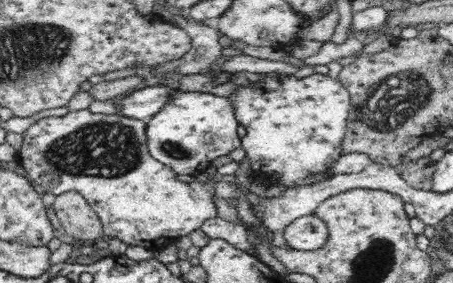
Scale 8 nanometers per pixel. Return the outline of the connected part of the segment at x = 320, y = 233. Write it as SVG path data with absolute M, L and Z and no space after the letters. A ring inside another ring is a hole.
M316 214L297 218L283 230L283 238L293 250L317 250L327 237L327 225Z

